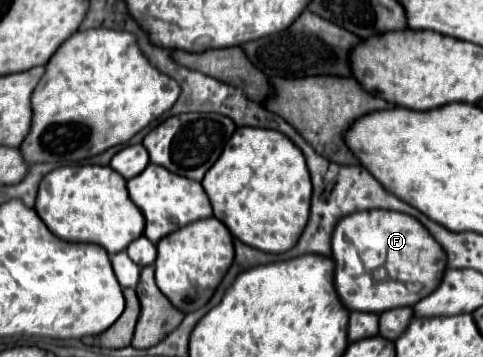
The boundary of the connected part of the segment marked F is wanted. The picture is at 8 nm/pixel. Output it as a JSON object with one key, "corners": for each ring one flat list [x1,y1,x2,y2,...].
{"corners":[[364,210,342,218,332,236,332,256,336,260,336,292,348,310,358,312,386,312,398,306,414,306,432,294,442,282,446,270,446,254,432,234,416,220,402,212,390,210]]}

